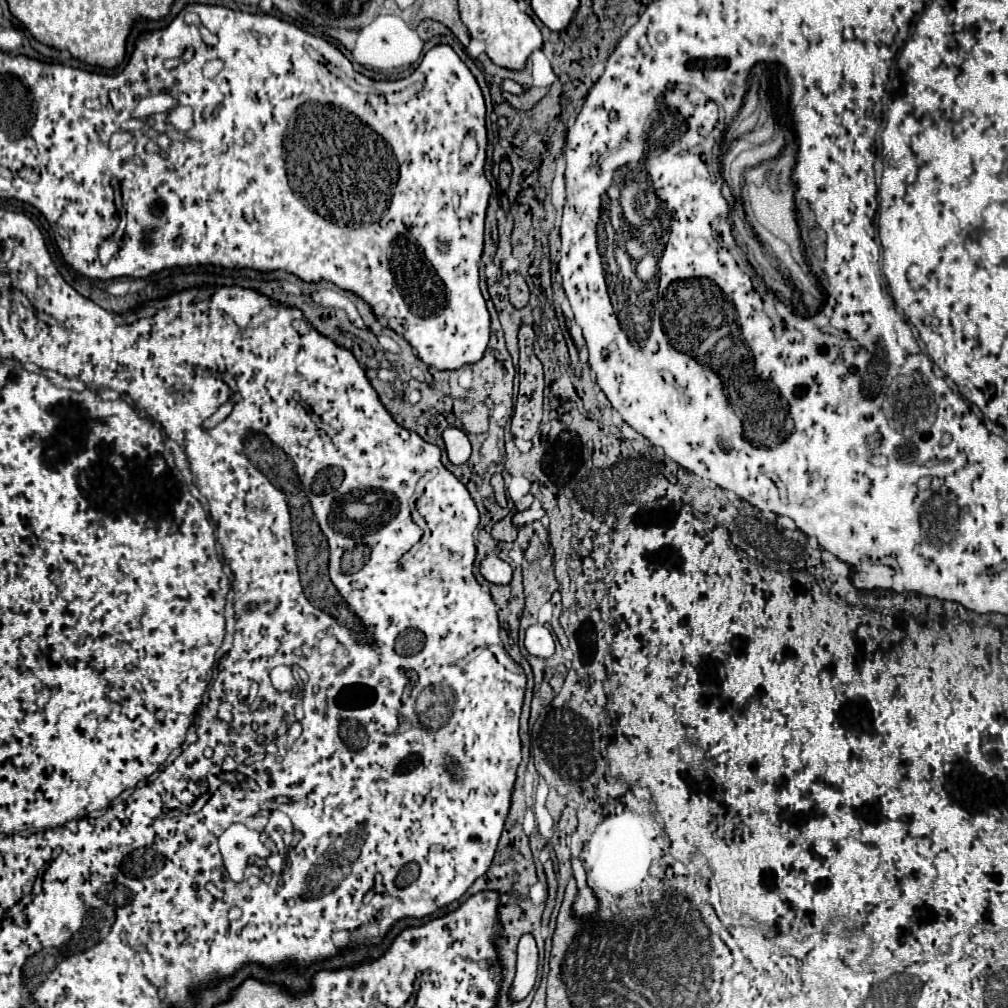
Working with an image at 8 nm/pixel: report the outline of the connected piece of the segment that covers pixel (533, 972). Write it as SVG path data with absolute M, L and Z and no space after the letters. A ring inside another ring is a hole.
M525 934L519 940L517 948L517 974L509 990L511 1002L521 1002L533 990L537 978L537 946L531 934Z

